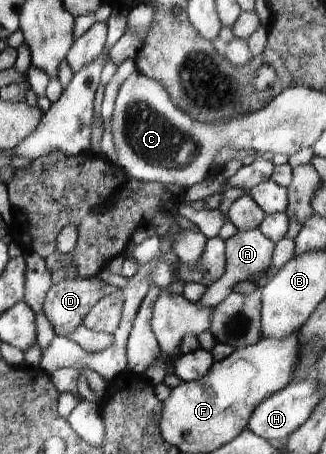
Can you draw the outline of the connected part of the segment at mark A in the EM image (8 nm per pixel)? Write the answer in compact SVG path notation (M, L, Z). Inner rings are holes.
M260 229L238 231L234 236L225 240L225 243L226 264L224 272L218 277L216 282L213 282L207 288L202 300L198 302L209 307L215 307L225 298L228 298L228 295L232 292L232 288L234 288L238 282L244 282L244 280L252 281L252 279L262 277L271 268L271 258L275 251L275 242L272 242L270 238L266 238L266 236L260 232Z

